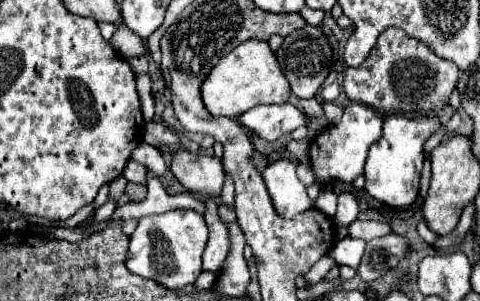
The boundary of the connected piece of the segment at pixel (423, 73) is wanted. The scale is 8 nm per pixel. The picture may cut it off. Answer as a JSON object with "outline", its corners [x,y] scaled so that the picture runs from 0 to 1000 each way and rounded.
{"outline":[[[808,90],[788,123],[788,136],[775,156],[771,183],[763,189],[763,203],[750,223],[729,223],[717,236],[717,296],[721,296],[721,316],[729,329],[767,342],[767,349],[783,355],[792,375],[796,369],[883,369],[883,375],[900,375],[900,369],[913,369],[925,349],[933,349],[933,322],[954,276],[954,243],[958,236],[946,209],[908,189],[883,143],[850,123],[829,90]]]}

